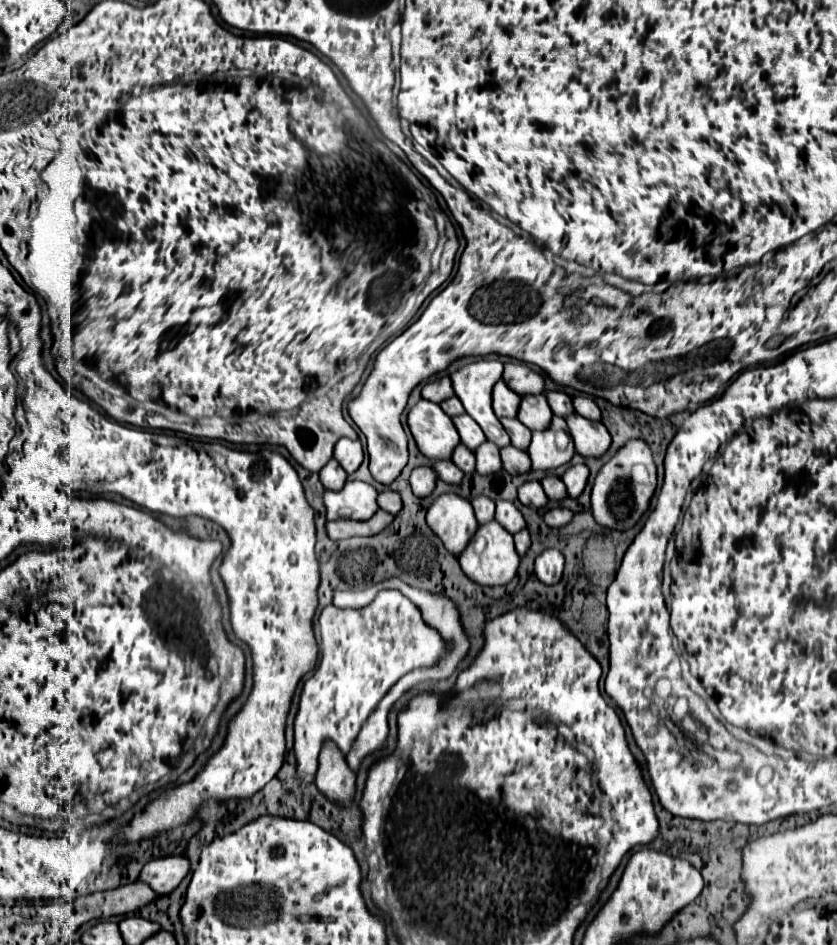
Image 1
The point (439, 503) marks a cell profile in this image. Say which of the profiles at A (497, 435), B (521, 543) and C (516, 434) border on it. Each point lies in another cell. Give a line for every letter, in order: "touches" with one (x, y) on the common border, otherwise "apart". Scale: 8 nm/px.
A: apart
B: apart
C: apart

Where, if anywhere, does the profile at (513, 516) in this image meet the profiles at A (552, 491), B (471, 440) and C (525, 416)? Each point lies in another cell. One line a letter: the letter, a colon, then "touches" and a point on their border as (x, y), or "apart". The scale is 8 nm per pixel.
A: apart
B: apart
C: apart

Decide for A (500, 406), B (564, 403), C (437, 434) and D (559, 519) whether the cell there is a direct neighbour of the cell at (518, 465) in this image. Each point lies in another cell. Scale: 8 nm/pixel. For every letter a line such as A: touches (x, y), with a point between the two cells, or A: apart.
A: apart
B: apart
C: apart
D: apart

